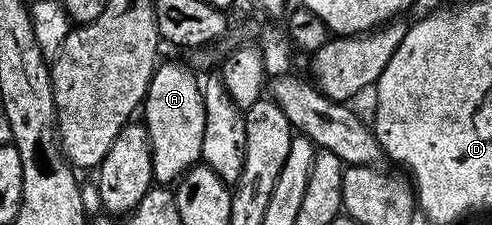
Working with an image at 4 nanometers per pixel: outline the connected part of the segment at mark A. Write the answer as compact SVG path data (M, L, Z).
M162 60L153 72L149 90L143 102L143 124L149 128L151 151L153 152L153 180L158 186L169 187L181 180L185 173L201 161L203 151L203 123L205 104L201 94L202 82L185 65L177 61Z

